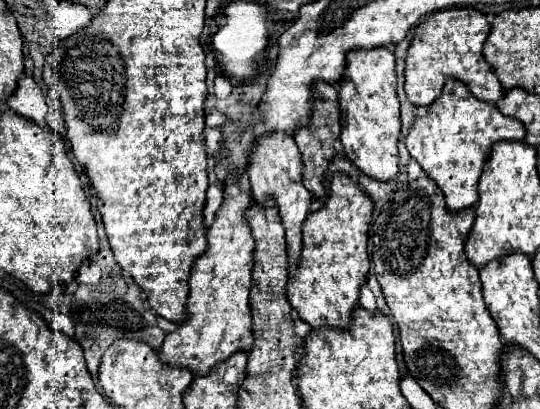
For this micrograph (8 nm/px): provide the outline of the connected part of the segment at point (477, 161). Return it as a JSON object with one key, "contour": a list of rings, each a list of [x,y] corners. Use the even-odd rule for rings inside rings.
{"contour":[[[448,79],[442,95],[428,107],[428,115],[414,121],[406,147],[426,175],[442,189],[448,211],[458,213],[478,203],[478,179],[492,147],[500,141],[524,141],[524,137],[522,123],[502,115],[496,105],[476,99],[464,83]]]}

